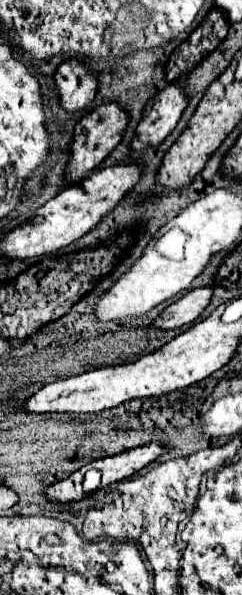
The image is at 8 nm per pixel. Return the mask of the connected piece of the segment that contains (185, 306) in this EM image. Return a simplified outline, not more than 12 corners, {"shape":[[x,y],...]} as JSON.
{"shape":[[214,284],[190,290],[156,320],[162,330],[192,324],[210,304]]}

